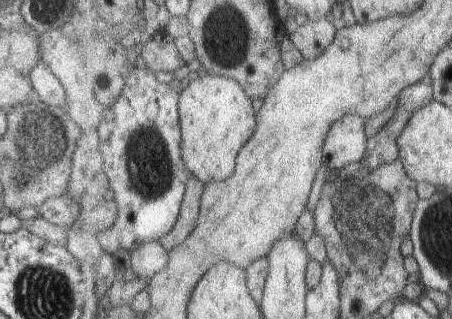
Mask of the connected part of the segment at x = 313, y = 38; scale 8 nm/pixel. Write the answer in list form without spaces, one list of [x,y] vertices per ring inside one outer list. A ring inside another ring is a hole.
[[[330,17],[316,22],[310,20],[292,34],[290,39],[297,45],[307,60],[321,57],[338,38],[337,25]]]

